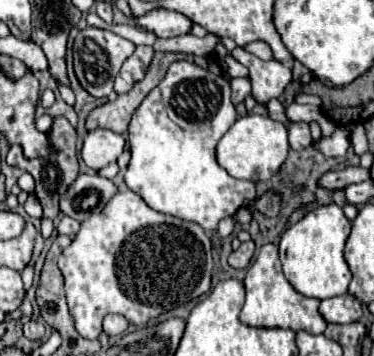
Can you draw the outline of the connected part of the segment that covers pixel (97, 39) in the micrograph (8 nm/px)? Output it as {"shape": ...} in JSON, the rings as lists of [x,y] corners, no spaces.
{"shape":[[[87,26],[77,34],[73,42],[73,68],[79,84],[95,98],[109,96],[113,92],[113,80],[117,72],[133,52],[135,52],[135,44],[131,40],[121,38],[111,30],[99,30],[99,28]]]}

